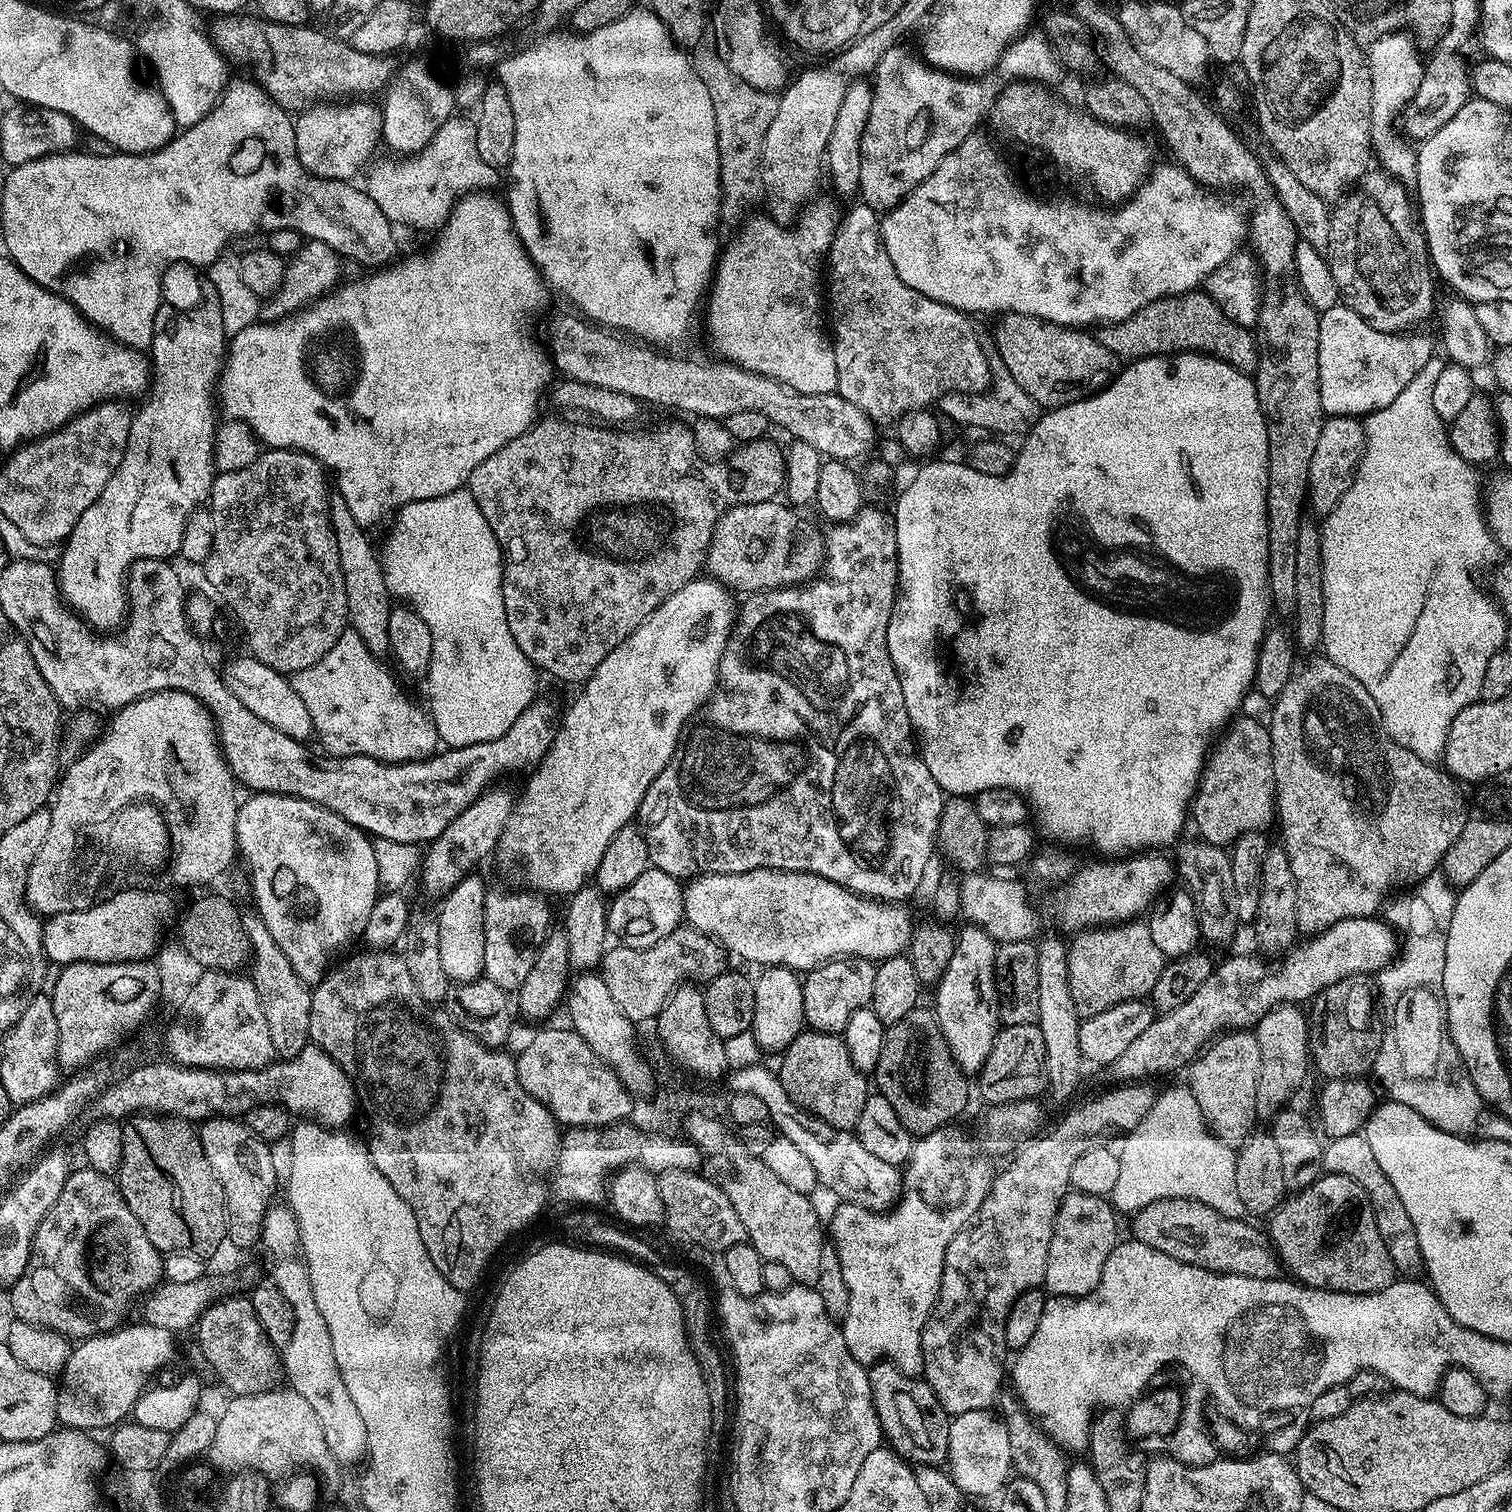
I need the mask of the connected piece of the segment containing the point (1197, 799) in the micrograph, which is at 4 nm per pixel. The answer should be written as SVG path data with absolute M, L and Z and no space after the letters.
M1241 715L1231 721L1230 727L1219 737L1219 740L1221 739L1220 745L1217 748L1215 745L1211 749L1204 765L1196 795L1192 797L1190 820L1191 823L1196 823L1196 828L1200 831L1199 839L1205 844L1231 846L1236 843L1236 840L1242 834L1267 829L1267 824L1271 820L1273 823L1274 820L1276 783L1274 782L1272 734L1269 725L1265 721L1263 724L1262 721L1255 720L1252 716L1243 716Z

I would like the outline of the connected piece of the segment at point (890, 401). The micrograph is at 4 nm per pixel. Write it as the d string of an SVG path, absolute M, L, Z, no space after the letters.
M856 202L856 205L848 213L846 211L843 213L826 260L830 268L832 264L832 281L829 284L827 281L826 284L826 300L830 305L830 335L834 346L834 366L838 366L836 391L842 398L846 398L846 402L854 402L854 406L858 406L858 410L862 410L877 425L883 426L887 420L888 423L895 422L899 416L910 410L935 405L940 396L946 392L976 393L983 391L988 386L987 358L982 352L982 348L978 346L976 328L968 321L971 319L965 313L959 312L957 308L946 306L942 302L934 302L930 298L926 298L926 294L918 294L918 290L906 286L906 282L902 282L902 278L898 278L898 270L894 270L894 262L890 262L890 254L886 254L884 242L880 238L878 214L869 204Z

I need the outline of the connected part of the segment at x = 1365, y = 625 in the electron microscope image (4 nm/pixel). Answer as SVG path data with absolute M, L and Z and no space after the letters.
M1433 358L1410 378L1410 384L1390 406L1382 406L1382 410L1374 410L1363 417L1364 452L1360 455L1360 463L1356 465L1356 475L1352 477L1352 485L1342 494L1338 506L1323 517L1320 528L1320 554L1322 556L1322 590L1324 591L1324 613L1322 614L1322 652L1334 666L1342 666L1346 674L1358 678L1362 686L1374 698L1378 710L1384 719L1386 730L1406 750L1418 754L1418 758L1439 761L1444 755L1444 742L1448 737L1450 722L1458 718L1458 714L1466 706L1475 704L1481 699L1482 677L1486 674L1486 665L1494 654L1501 651L1506 638L1509 621L1504 619L1491 595L1486 594L1476 585L1468 563L1480 552L1484 543L1489 543L1490 533L1480 505L1480 492L1476 490L1476 476L1473 465L1461 458L1448 441L1446 421L1438 418L1438 410L1434 410L1434 382L1438 382L1438 374L1442 374L1445 361Z

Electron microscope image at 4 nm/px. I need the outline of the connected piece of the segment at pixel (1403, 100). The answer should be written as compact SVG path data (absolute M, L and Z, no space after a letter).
M1392 32L1380 40L1373 40L1367 45L1366 59L1370 70L1372 93L1370 94L1370 134L1372 151L1379 167L1403 186L1415 185L1418 166L1416 165L1417 149L1407 139L1400 137L1396 129L1396 119L1414 98L1418 86L1424 77L1425 61L1420 61L1421 53L1411 35L1404 32Z

